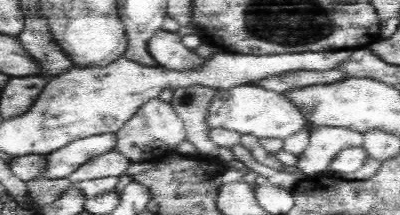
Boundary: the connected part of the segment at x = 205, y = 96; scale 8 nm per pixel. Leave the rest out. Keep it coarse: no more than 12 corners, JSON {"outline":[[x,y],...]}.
{"outline":[[200,82],[173,88],[169,102],[200,152],[227,162],[231,151],[204,123],[218,89]]}

